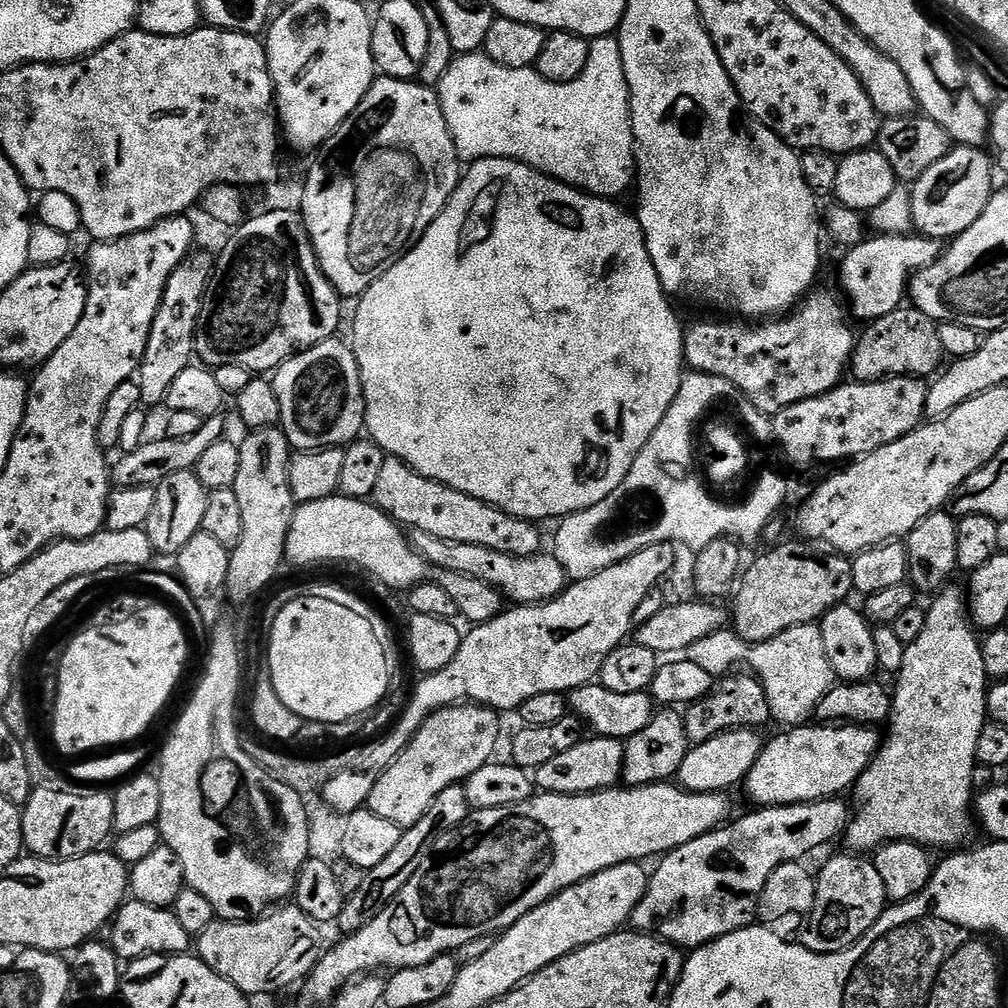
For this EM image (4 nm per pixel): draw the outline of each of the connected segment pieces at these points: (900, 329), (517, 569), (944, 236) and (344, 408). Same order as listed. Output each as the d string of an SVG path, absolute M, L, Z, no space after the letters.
M915 306L895 308L865 328L868 329L859 333L856 353L852 355L850 376L853 381L869 384L875 380L887 380L890 376L932 378L941 371L946 353L940 337L940 324Z
M413 531L410 543L419 552L423 560L428 561L432 568L441 568L444 572L453 572L459 576L478 578L478 582L486 582L494 586L505 601L516 606L527 606L529 604L544 604L548 600L560 595L566 587L564 567L555 558L555 555L537 554L534 556L507 556L498 550L486 550L486 546L470 546L466 542L450 542L446 538L434 538L434 534Z
M952 147L946 158L934 162L934 166L911 185L913 229L921 236L941 242L951 242L970 230L970 226L982 218L982 210L986 210L992 197L992 172L994 160L984 148Z
M340 338L323 340L318 346L308 348L291 356L285 364L275 369L271 377L272 387L276 389L280 407L279 427L283 428L288 443L301 452L317 452L320 448L339 448L347 446L365 431L364 391L360 381L358 362L351 347Z

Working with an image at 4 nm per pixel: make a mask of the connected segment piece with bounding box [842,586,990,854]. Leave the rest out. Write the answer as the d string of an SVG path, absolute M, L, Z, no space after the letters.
M945 586L931 597L932 605L926 608L926 626L914 642L906 645L906 658L902 661L902 670L895 677L896 692L891 693L892 714L888 718L886 725L886 735L883 737L880 748L876 751L876 756L866 766L863 774L856 779L854 793L856 792L856 808L854 804L854 815L849 819L848 827L842 833L845 849L851 850L856 854L872 854L876 849L884 844L892 844L896 840L909 840L915 844L923 844L929 850L935 848L948 848L944 850L960 850L969 843L968 839L972 836L972 824L974 828L974 789L972 779L976 769L976 751L978 750L978 734L982 734L985 724L989 723L988 715L988 689L990 681L986 674L986 665L982 662L982 650L980 640L970 623L970 617L966 607L966 592L963 587L952 588Z

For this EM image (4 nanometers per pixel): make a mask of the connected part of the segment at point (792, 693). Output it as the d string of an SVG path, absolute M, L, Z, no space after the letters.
M800 624L798 627L791 627L790 630L783 631L766 643L750 645L741 639L737 633L730 628L715 632L707 638L702 638L699 642L687 648L684 653L685 659L693 662L694 665L701 667L713 678L722 678L726 676L738 664L747 663L753 675L766 691L766 698L770 704L772 720L780 722L782 726L800 726L809 721L809 718L815 713L818 702L835 687L837 675L830 666L829 659L825 656L825 646L822 643L822 634L819 625Z

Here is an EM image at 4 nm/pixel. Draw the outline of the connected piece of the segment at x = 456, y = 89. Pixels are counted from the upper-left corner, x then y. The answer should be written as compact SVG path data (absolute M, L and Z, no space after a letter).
M615 35L595 37L590 43L590 62L586 62L586 70L582 70L582 74L578 78L574 78L574 82L566 82L565 84L555 84L542 78L536 73L535 67L507 68L502 66L489 56L484 55L483 51L457 55L456 59L452 61L450 70L446 70L446 74L438 86L438 95L442 114L446 118L446 126L450 126L456 155L460 157L461 161L475 162L490 158L520 160L524 164L529 164L534 170L547 176L553 176L556 180L562 181L563 184L568 184L571 188L579 188L581 192L588 192L591 196L620 198L620 195L627 188L633 187L636 174L636 151L632 149L632 114L628 98L628 83L622 66L622 50L620 49L620 41Z

